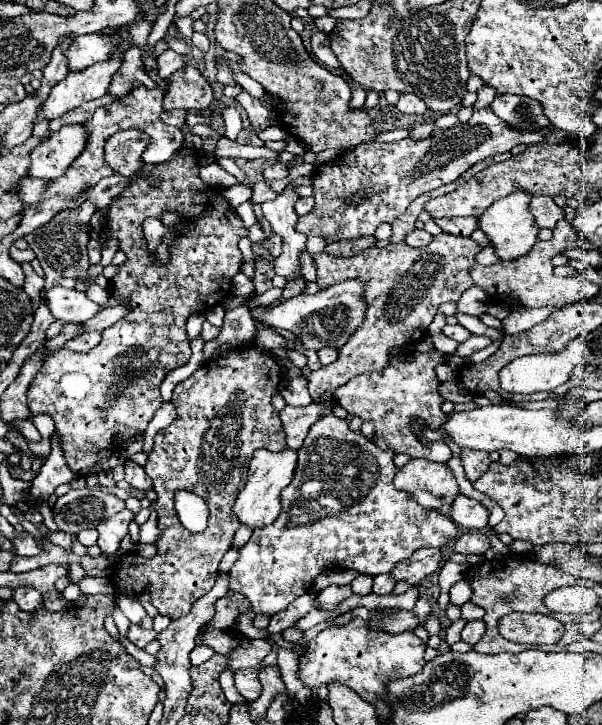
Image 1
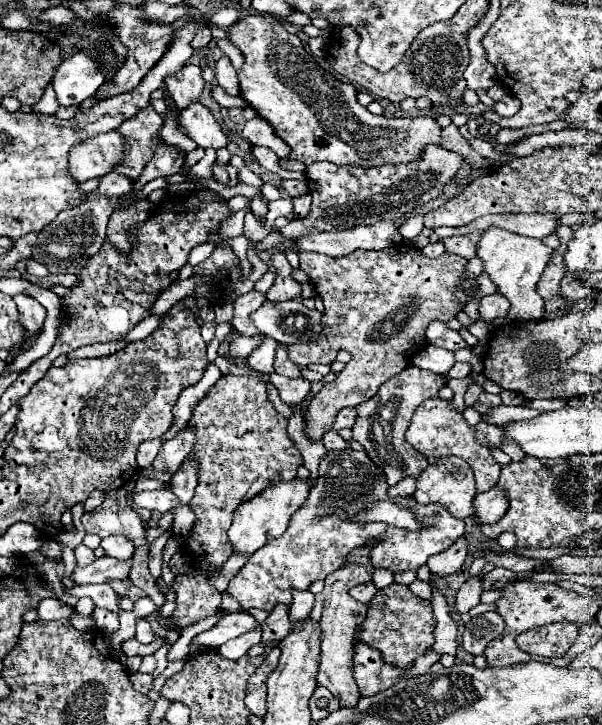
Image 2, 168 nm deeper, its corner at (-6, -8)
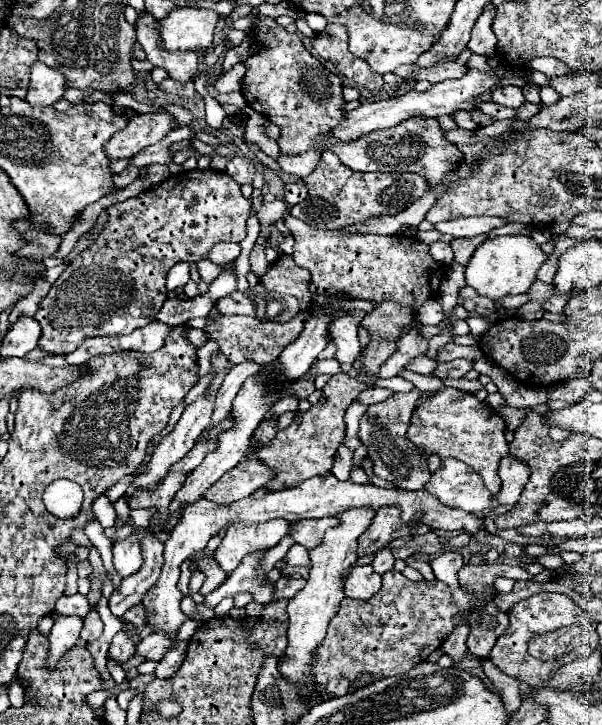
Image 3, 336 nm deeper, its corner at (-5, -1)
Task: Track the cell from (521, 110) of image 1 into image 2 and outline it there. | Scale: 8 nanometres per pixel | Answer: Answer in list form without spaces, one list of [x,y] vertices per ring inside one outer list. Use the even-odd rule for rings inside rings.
[[[506,93],[500,101],[496,101],[494,105],[494,111],[500,115],[500,117],[512,117],[516,115],[520,109],[520,101],[512,95],[512,93]]]

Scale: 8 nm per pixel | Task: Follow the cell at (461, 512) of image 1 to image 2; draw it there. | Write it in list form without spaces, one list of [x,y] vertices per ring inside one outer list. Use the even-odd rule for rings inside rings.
[[[498,487],[486,493],[478,493],[474,499],[474,507],[480,523],[496,523],[508,511],[506,493],[500,491]]]

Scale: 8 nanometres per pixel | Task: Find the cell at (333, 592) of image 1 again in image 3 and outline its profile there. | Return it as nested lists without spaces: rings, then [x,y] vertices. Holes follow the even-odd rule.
[[[355,566],[345,580],[345,596],[369,600],[381,590],[381,576],[371,566]]]

